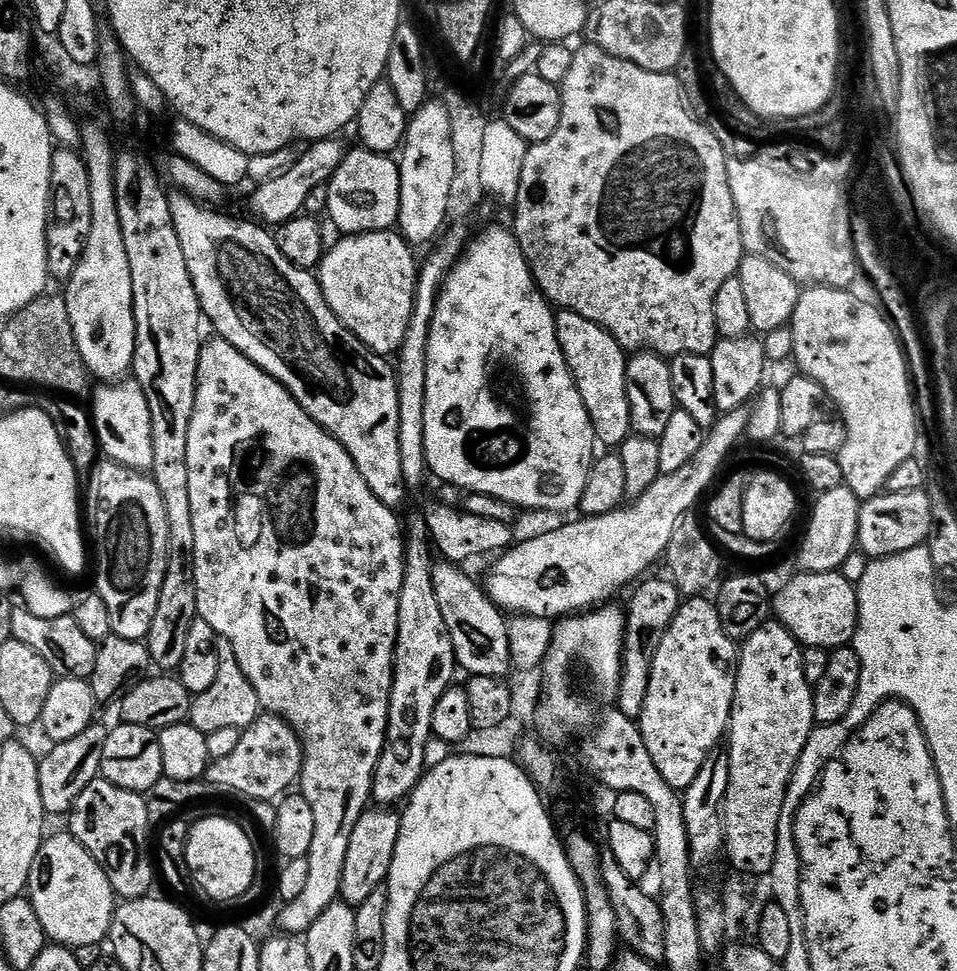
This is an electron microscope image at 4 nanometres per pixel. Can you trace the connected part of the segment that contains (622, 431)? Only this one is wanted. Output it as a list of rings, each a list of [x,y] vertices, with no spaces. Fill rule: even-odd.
[[[563,310],[555,313],[556,337],[578,394],[592,419],[595,439],[604,444],[619,446],[628,439],[632,424],[632,404],[628,401],[628,360],[625,349],[600,324]]]

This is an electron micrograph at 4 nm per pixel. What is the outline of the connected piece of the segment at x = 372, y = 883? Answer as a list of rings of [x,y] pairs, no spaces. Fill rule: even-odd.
[[[392,810],[365,811],[353,833],[350,834],[349,849],[346,850],[342,867],[339,899],[351,906],[359,906],[375,897],[387,881],[388,871],[394,858],[394,846],[400,833],[400,816]]]

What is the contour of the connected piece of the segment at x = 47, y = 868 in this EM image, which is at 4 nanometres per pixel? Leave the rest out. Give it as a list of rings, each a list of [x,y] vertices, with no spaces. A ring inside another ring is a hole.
[[[64,830],[57,836],[51,836],[43,841],[32,870],[31,911],[41,922],[47,939],[53,945],[71,949],[91,943],[103,945],[114,928],[118,907],[117,893],[104,869],[71,831]]]

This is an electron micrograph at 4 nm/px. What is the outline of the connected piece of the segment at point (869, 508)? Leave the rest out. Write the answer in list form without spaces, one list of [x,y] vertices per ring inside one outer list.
[[[885,491],[872,500],[863,501],[858,508],[856,543],[868,558],[883,558],[919,548],[927,541],[931,528],[931,500],[927,491]]]

